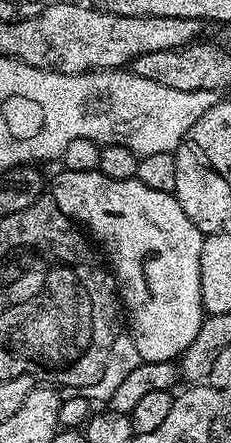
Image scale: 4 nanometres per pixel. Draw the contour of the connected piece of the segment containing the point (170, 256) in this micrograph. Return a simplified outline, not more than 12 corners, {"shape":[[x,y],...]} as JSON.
{"shape":[[63,169],[145,363],[205,318],[203,235],[172,192]]}

